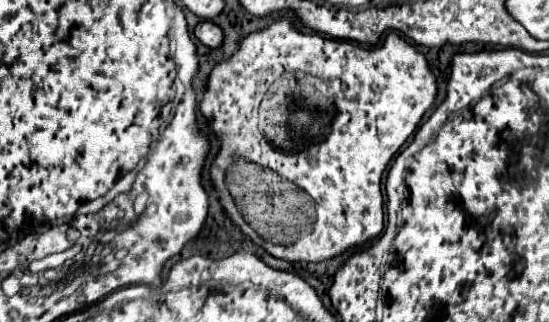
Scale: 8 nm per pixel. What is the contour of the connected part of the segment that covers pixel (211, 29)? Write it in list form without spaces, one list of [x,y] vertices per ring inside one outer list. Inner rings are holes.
[[[203,21],[203,23],[199,23],[199,25],[195,27],[195,37],[197,37],[203,45],[207,45],[207,47],[211,47],[211,49],[221,47],[221,45],[223,45],[223,39],[225,39],[221,27],[215,25],[213,21]]]

